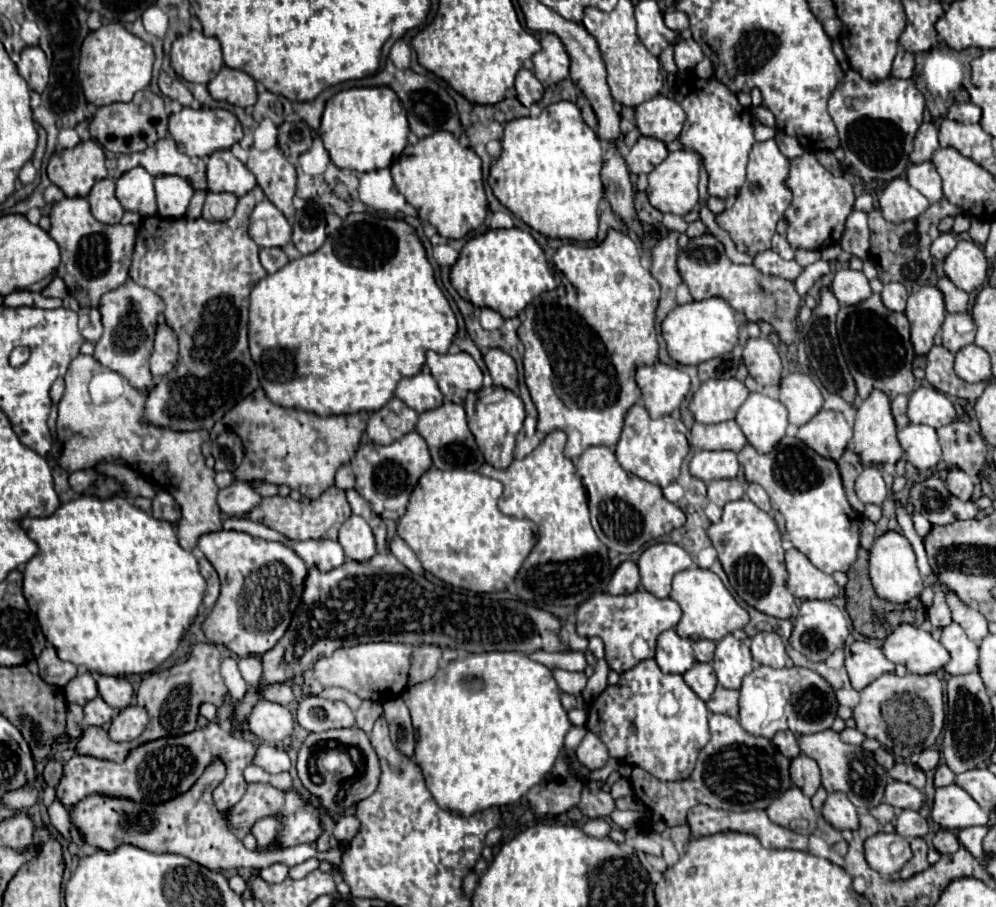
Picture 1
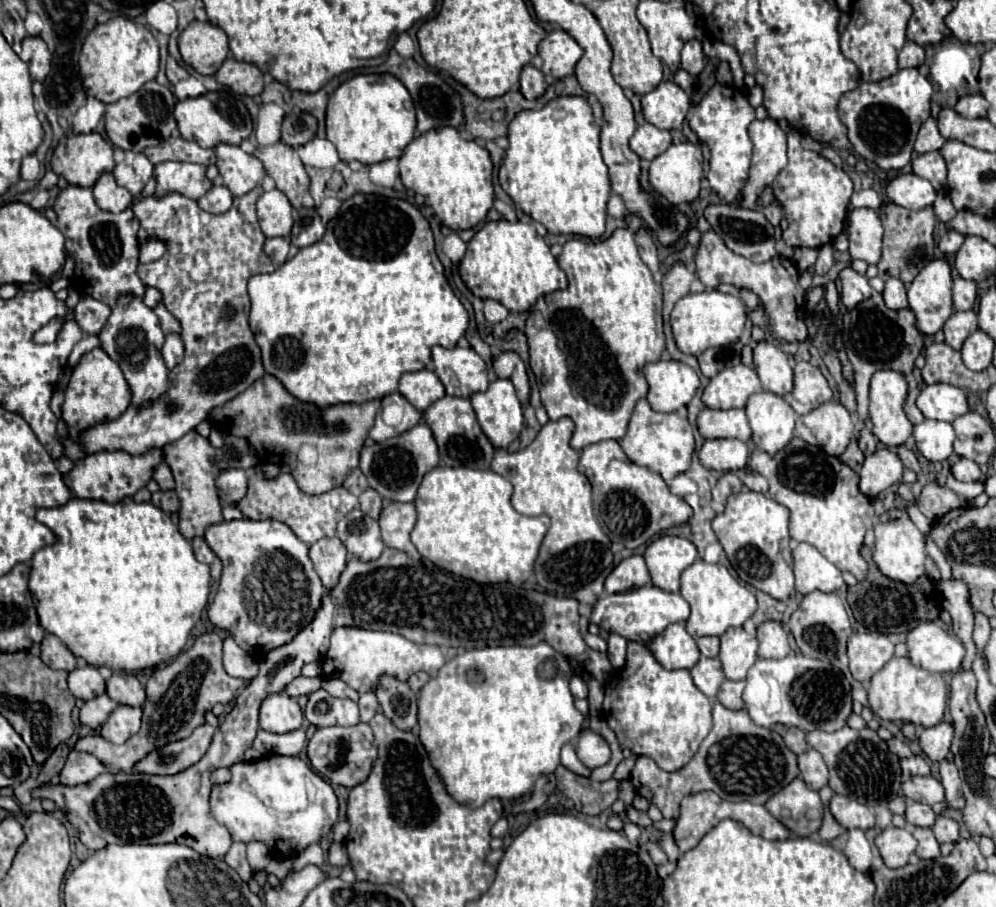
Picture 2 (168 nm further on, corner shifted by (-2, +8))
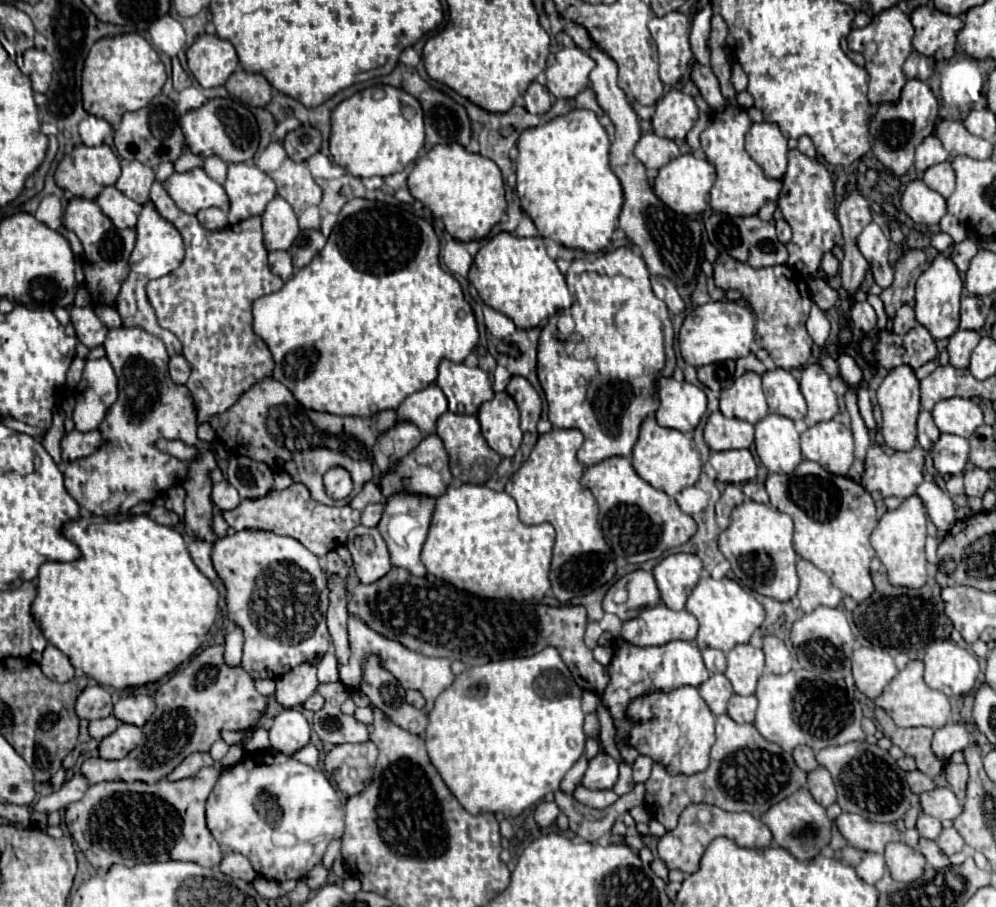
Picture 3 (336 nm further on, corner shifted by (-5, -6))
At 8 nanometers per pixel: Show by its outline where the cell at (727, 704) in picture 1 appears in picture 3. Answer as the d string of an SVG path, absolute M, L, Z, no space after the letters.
M733 694L731 700L729 700L727 714L735 722L753 722L755 710L757 710L757 698L755 696L739 696L739 694Z

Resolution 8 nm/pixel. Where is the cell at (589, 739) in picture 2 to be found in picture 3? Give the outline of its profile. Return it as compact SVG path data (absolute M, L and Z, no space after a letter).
M595 756L583 776L583 786L589 790L611 790L619 778L617 762L611 756Z

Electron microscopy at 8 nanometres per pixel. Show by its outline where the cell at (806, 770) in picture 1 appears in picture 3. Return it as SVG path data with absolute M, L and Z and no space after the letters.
M821 766L807 774L807 788L813 794L815 802L819 802L825 808L837 800L837 792L835 792L835 784L831 780L831 774Z

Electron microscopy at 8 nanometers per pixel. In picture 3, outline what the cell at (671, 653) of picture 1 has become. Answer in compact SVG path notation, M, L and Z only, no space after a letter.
M615 638L611 642L613 646L613 658L607 664L609 672L609 686L601 694L601 704L609 710L617 736L615 742L621 744L627 740L629 730L633 726L631 718L627 718L627 708L629 704L645 694L651 692L671 692L679 686L699 686L709 678L709 672L703 664L701 650L697 648L695 642L683 642L683 640L673 640L663 646L649 646L649 648L639 648L623 638Z

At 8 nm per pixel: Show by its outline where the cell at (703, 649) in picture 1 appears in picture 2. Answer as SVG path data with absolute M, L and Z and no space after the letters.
M704 636L704 638L696 638L696 644L700 648L700 652L704 656L718 656L718 638L716 636Z

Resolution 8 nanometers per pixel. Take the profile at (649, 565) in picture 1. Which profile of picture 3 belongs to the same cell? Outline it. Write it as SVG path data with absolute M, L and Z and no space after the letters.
M671 554L663 558L653 568L653 576L665 606L671 610L683 610L687 596L699 580L701 570L703 564L695 554Z

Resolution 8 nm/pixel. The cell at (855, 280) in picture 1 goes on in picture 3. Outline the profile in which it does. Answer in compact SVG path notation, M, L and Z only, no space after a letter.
M853 302L851 310L849 310L849 320L851 320L853 328L857 328L865 334L873 332L877 326L877 314L869 302Z

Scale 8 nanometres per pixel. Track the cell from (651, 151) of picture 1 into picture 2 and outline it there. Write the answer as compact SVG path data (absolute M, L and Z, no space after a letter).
M642 124L634 136L630 138L630 148L642 158L642 160L654 160L660 156L668 146L672 144L672 136L666 130L660 130L652 124Z

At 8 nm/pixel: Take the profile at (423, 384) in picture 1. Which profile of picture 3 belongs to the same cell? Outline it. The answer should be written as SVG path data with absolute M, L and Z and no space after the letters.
M429 384L425 390L419 390L407 396L397 408L397 418L403 422L413 422L423 436L435 434L435 424L441 414L447 412L447 398L437 384Z

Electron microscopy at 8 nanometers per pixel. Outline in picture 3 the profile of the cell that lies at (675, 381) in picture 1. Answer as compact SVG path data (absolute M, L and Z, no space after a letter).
M675 378L659 380L659 400L657 422L681 432L693 430L707 410L705 392L689 382L677 382Z

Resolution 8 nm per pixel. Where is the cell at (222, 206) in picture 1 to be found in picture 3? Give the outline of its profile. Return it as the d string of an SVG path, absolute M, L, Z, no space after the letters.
M205 208L197 212L197 220L201 222L201 226L205 226L207 230L223 230L225 226L229 226L227 214L219 208Z

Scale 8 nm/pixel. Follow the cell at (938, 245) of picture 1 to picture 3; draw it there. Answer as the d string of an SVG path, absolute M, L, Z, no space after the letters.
M967 238L967 240L959 242L959 244L955 244L955 248L953 248L953 252L951 252L951 258L953 258L953 262L957 264L961 276L967 272L969 262L971 262L971 258L977 254L977 250L979 250L979 248L977 248L975 240L971 240L971 238Z

